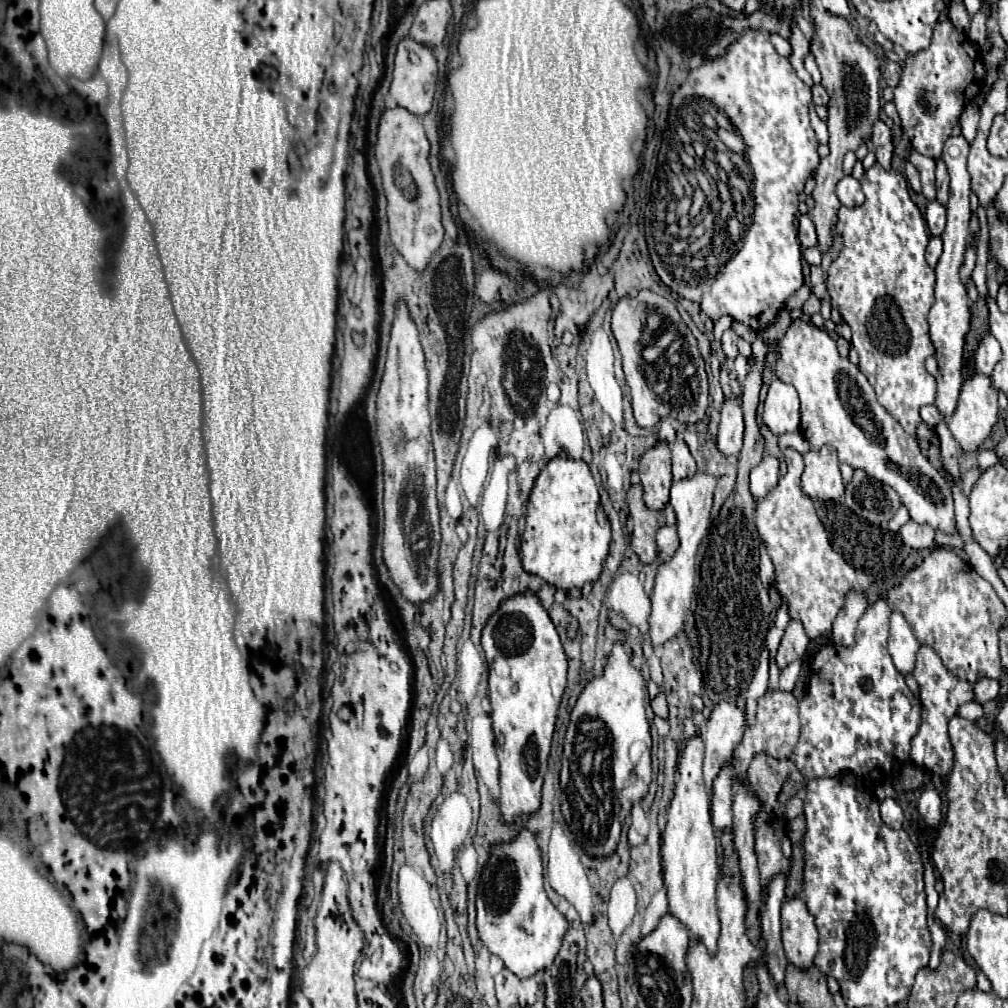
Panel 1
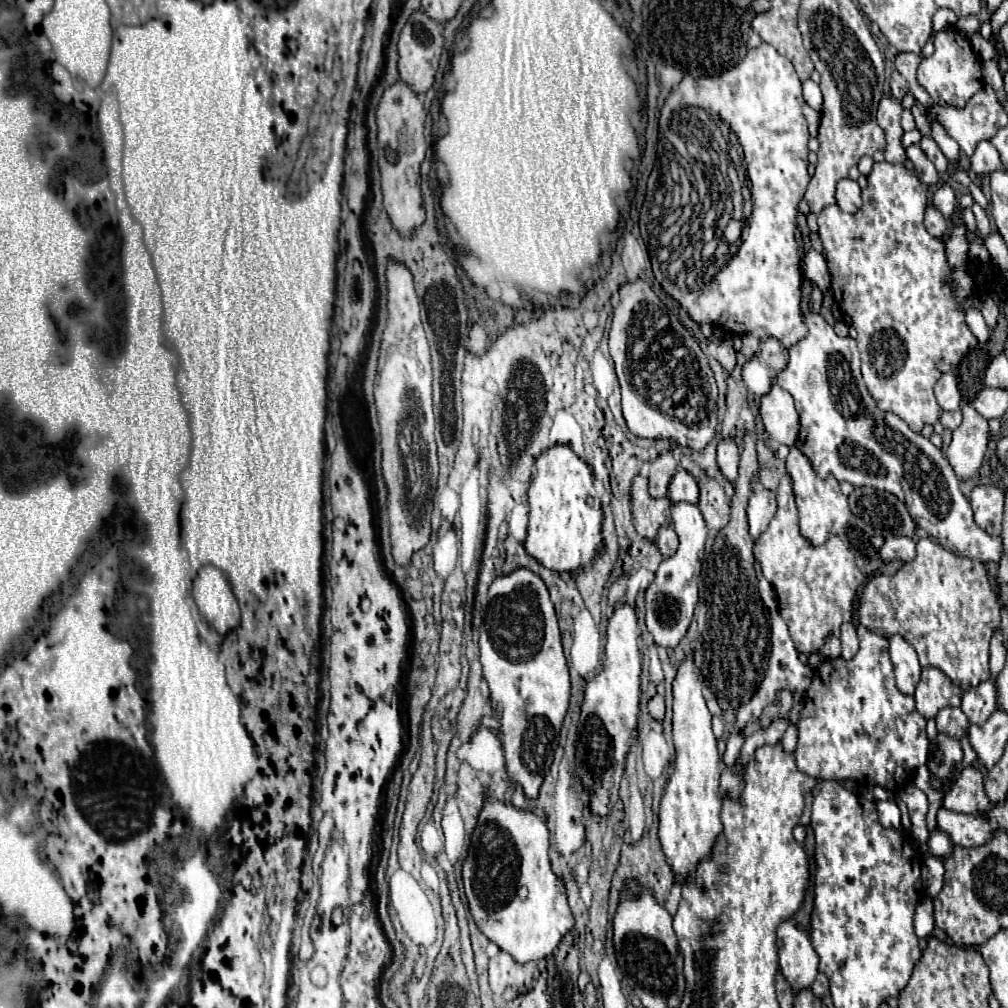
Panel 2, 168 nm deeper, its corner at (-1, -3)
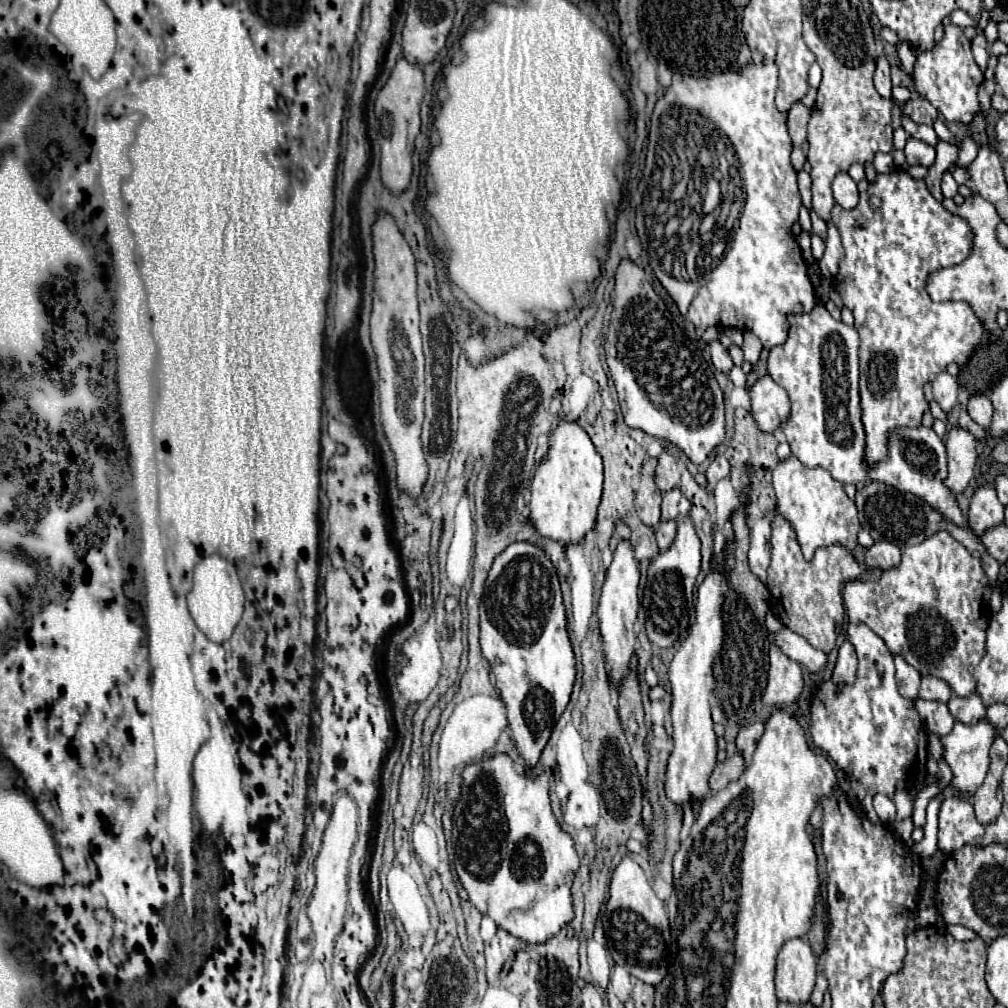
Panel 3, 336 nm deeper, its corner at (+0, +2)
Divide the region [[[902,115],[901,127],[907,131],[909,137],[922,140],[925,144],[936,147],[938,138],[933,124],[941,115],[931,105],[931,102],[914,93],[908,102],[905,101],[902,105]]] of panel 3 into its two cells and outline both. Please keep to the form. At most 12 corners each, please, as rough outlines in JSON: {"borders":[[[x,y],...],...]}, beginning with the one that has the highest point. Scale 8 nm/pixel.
{"borders":[[[915,93],[902,115],[915,124],[933,126],[941,117],[931,102]],[[901,117],[907,135],[936,147],[933,126],[915,124],[910,117]]]}

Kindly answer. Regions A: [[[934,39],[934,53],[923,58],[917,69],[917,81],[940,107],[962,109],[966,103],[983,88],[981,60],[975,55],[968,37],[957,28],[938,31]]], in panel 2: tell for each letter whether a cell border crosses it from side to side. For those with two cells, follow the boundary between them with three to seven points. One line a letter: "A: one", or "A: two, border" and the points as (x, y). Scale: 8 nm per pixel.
A: one

